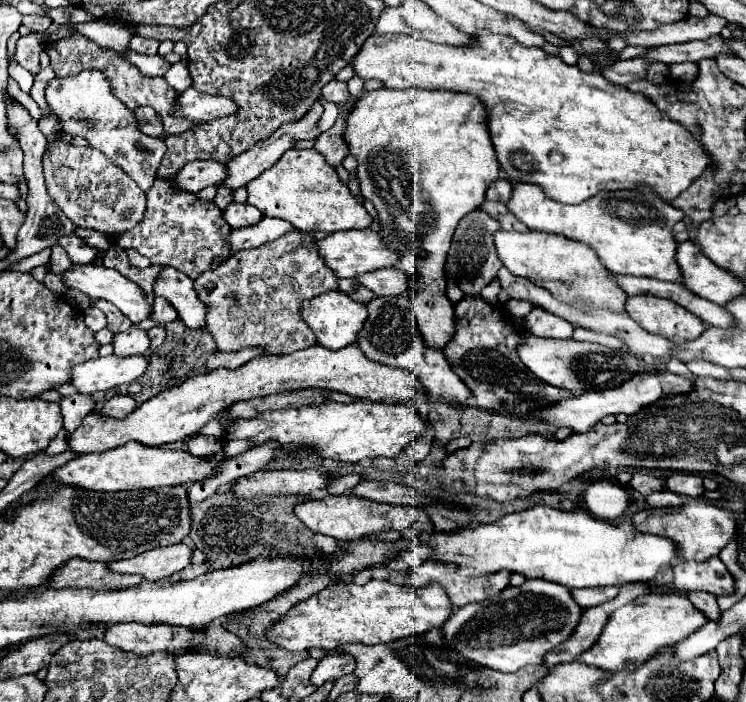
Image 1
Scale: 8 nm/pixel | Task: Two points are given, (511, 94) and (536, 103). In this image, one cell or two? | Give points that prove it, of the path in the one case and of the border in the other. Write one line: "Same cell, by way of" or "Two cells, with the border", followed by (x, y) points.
Same cell, by way of (523, 100)

